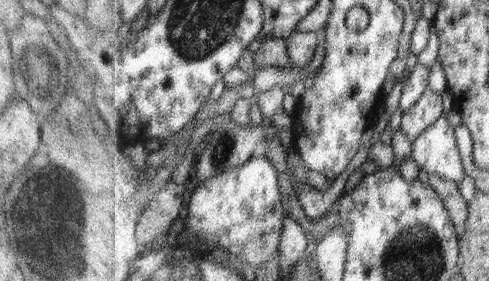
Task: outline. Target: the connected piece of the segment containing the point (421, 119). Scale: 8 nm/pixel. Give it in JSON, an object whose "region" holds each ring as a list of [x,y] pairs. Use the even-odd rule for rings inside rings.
{"region":[[[429,88],[413,108],[402,114],[401,129],[411,141],[414,141],[443,116],[441,95],[440,92]]]}

